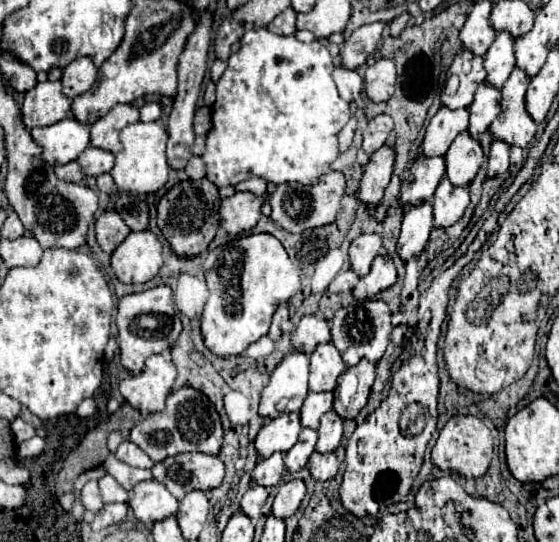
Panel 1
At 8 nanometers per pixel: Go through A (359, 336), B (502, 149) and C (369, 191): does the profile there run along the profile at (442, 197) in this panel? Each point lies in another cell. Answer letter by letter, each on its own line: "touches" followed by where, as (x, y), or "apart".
A: apart
B: apart
C: apart

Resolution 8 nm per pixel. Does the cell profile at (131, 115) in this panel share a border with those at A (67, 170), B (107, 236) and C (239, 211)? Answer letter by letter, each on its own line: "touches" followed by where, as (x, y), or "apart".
A: apart
B: apart
C: apart

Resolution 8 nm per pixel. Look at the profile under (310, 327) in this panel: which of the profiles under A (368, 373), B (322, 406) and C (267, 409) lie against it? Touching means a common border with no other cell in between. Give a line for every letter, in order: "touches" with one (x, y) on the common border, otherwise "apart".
A: apart
B: apart
C: touches (300, 352)

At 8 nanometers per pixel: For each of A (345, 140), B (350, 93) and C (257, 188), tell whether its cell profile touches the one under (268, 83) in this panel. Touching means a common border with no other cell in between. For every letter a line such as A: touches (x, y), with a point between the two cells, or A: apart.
A: touches (338, 134)
B: touches (336, 84)
C: touches (250, 178)

